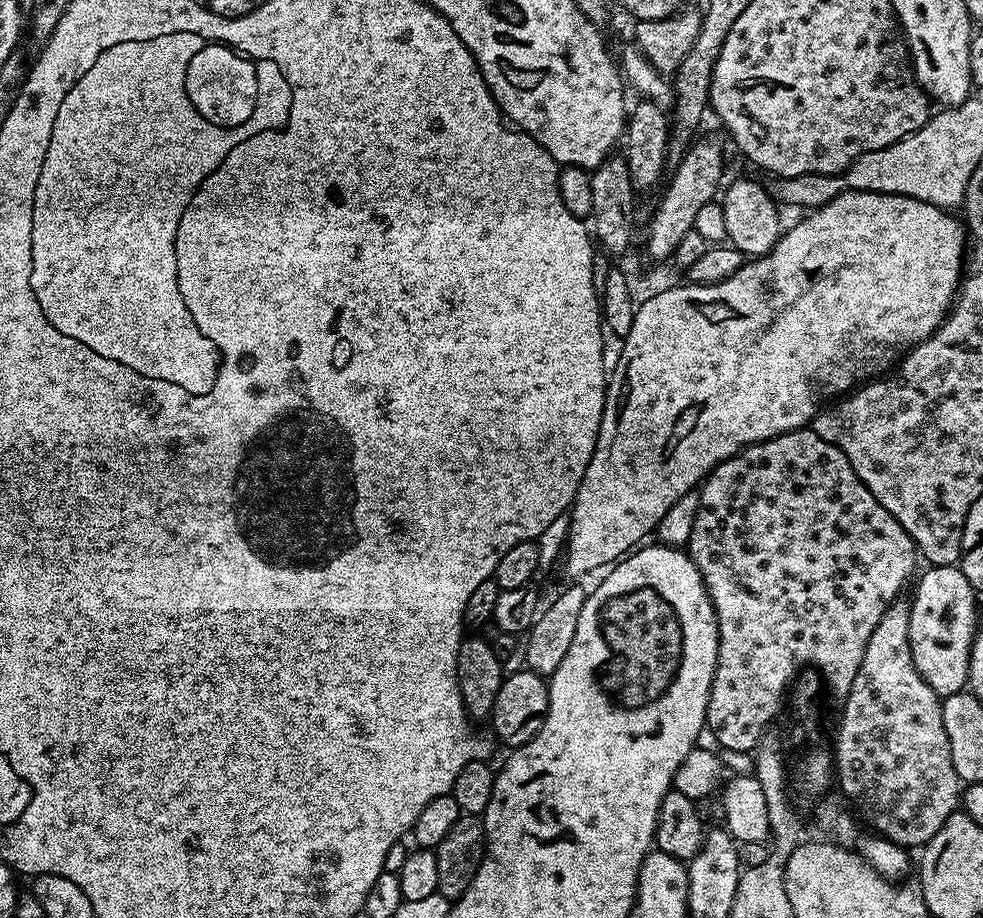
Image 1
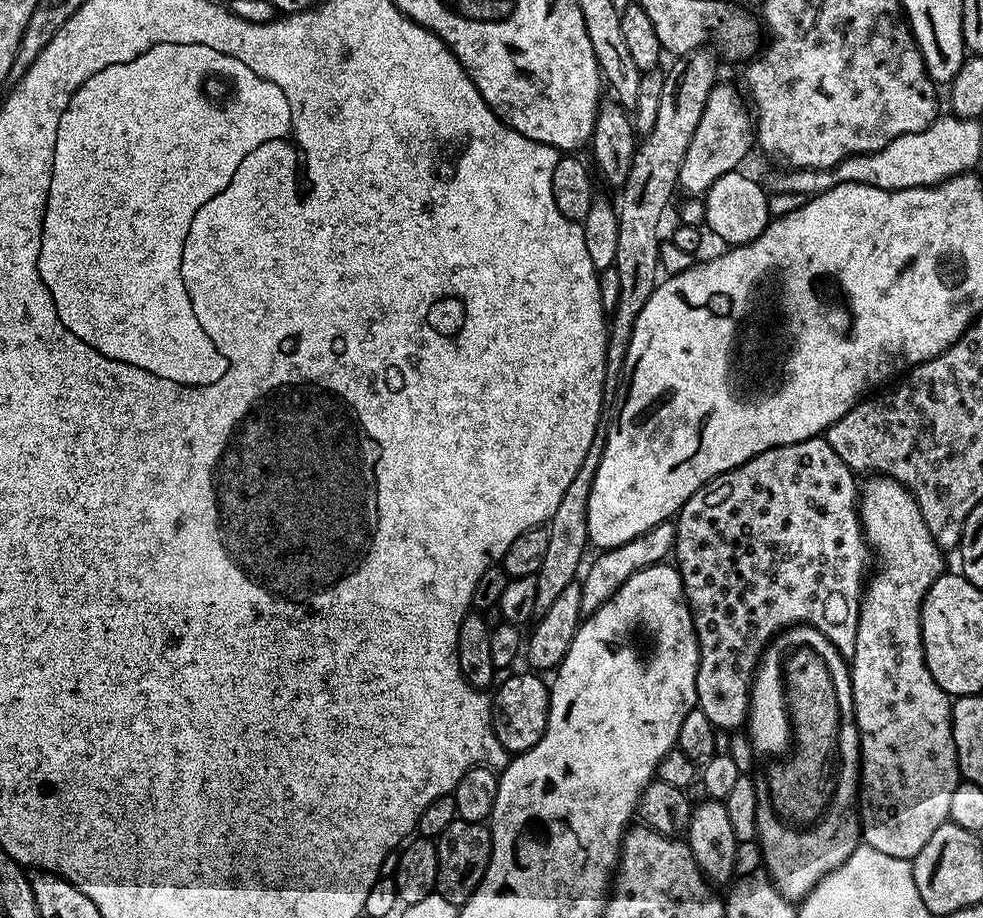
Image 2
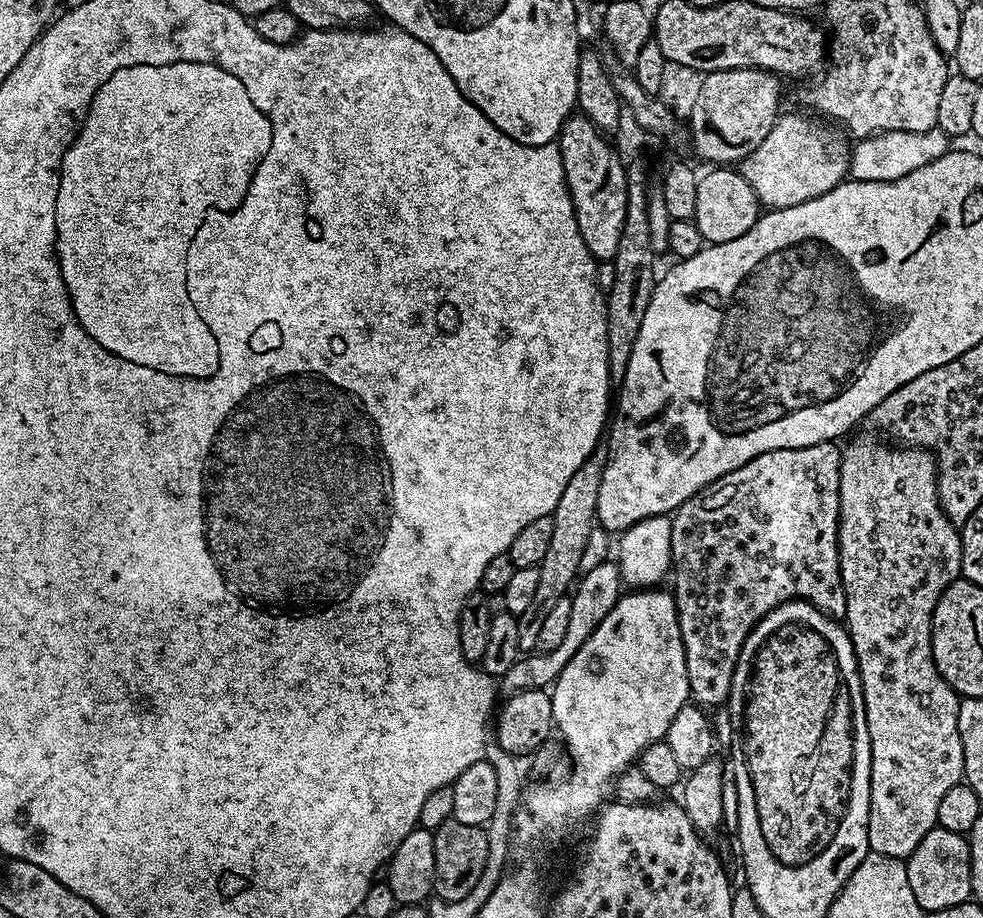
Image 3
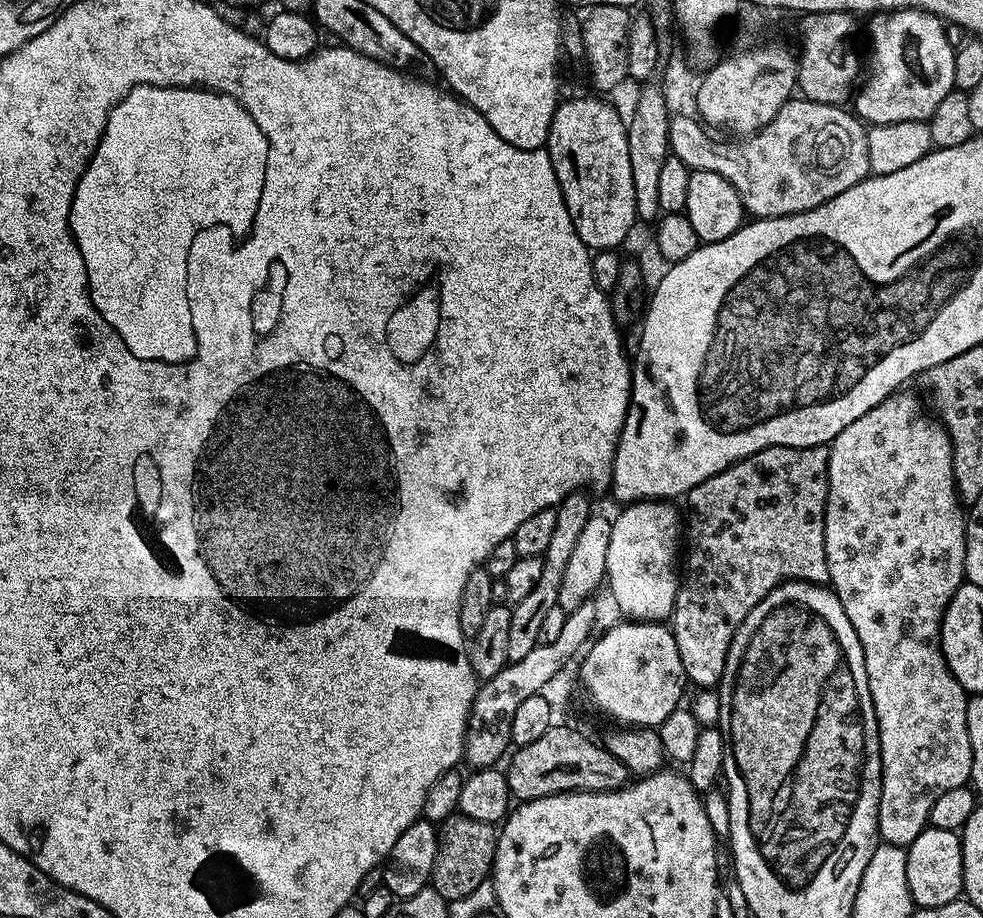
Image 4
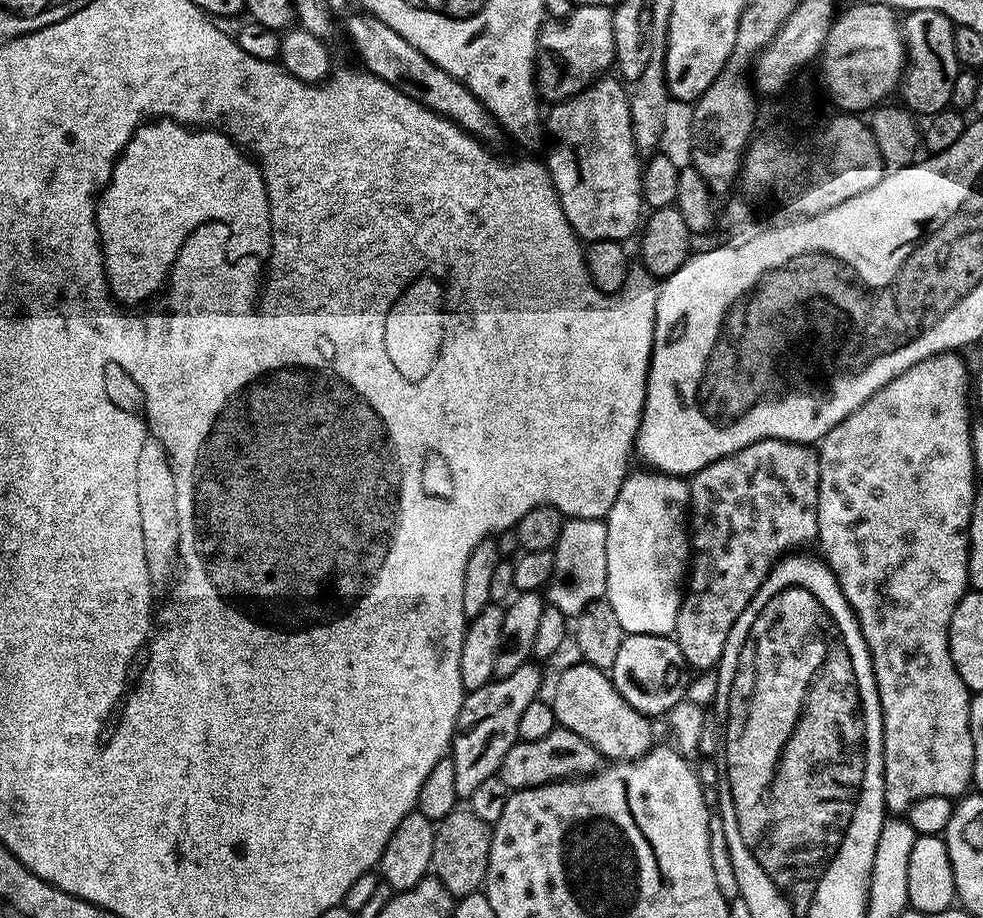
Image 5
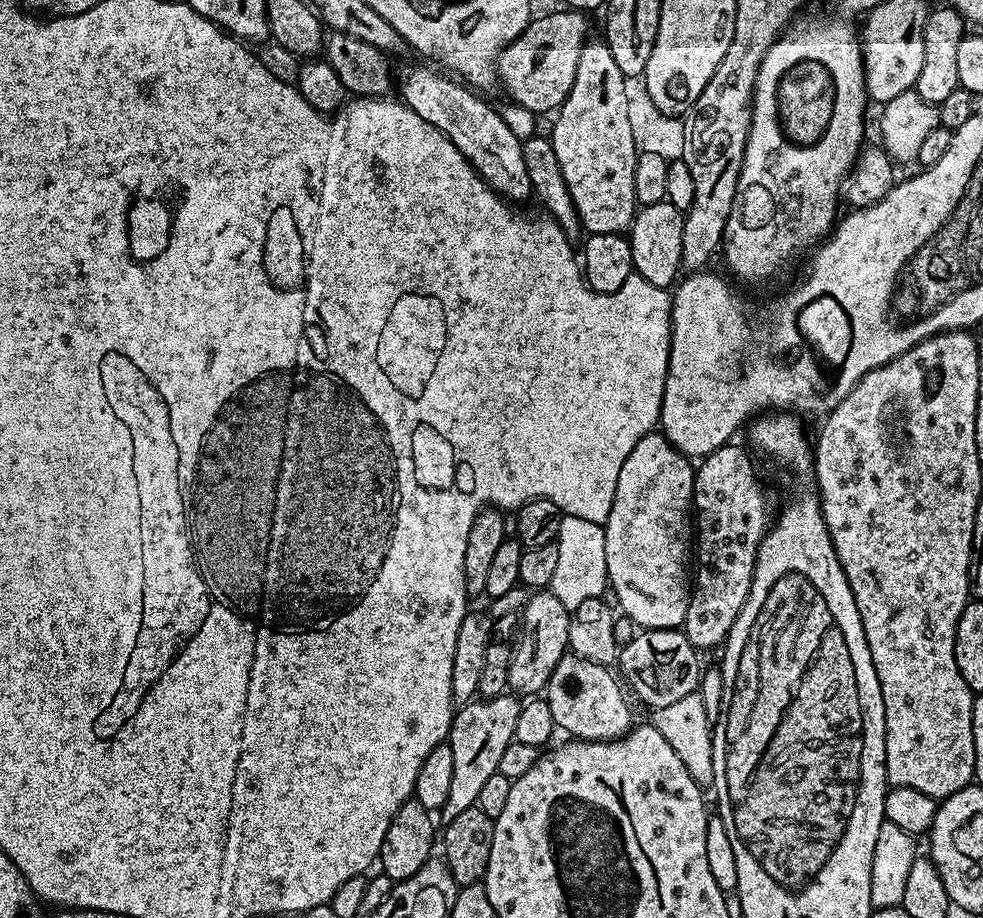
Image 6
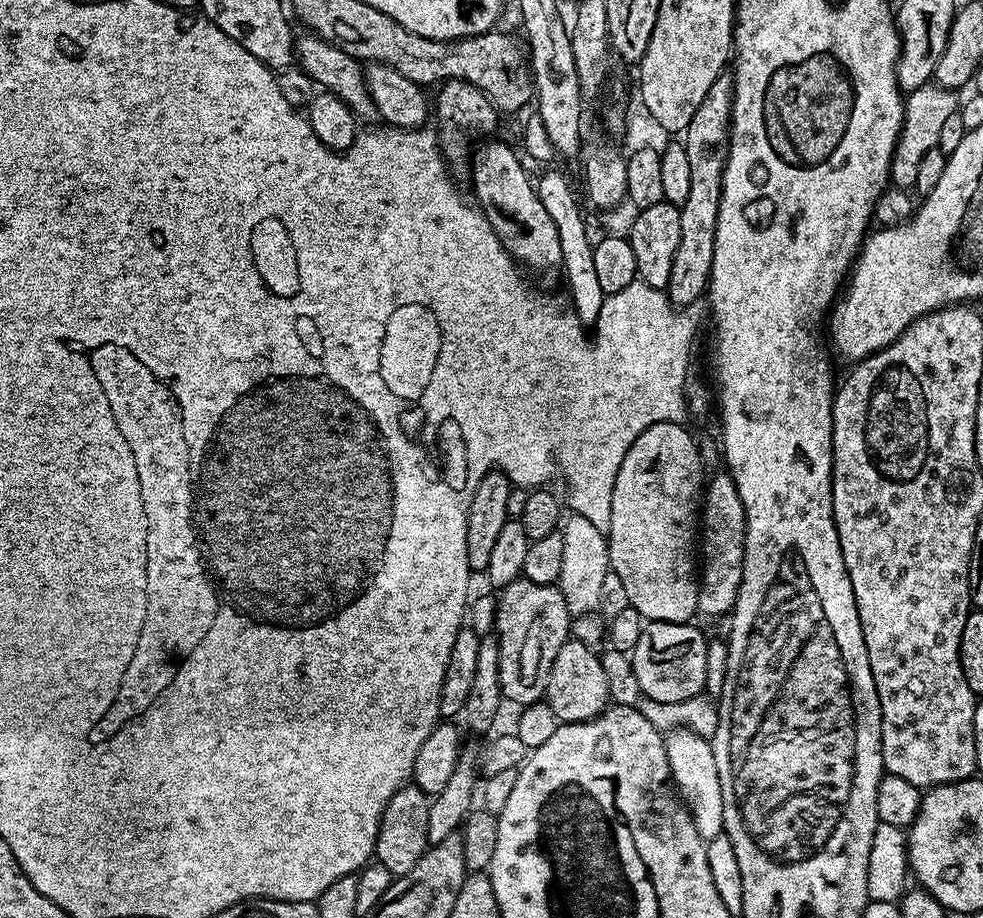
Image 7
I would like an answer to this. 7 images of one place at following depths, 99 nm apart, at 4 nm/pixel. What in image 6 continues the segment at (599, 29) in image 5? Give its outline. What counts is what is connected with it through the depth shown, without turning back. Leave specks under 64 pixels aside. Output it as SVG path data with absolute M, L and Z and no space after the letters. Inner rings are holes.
M563 11L529 20L522 34L507 44L496 58L498 84L508 91L509 98L518 107L528 112L555 113L574 86L578 58L589 39L588 20L583 11Z

